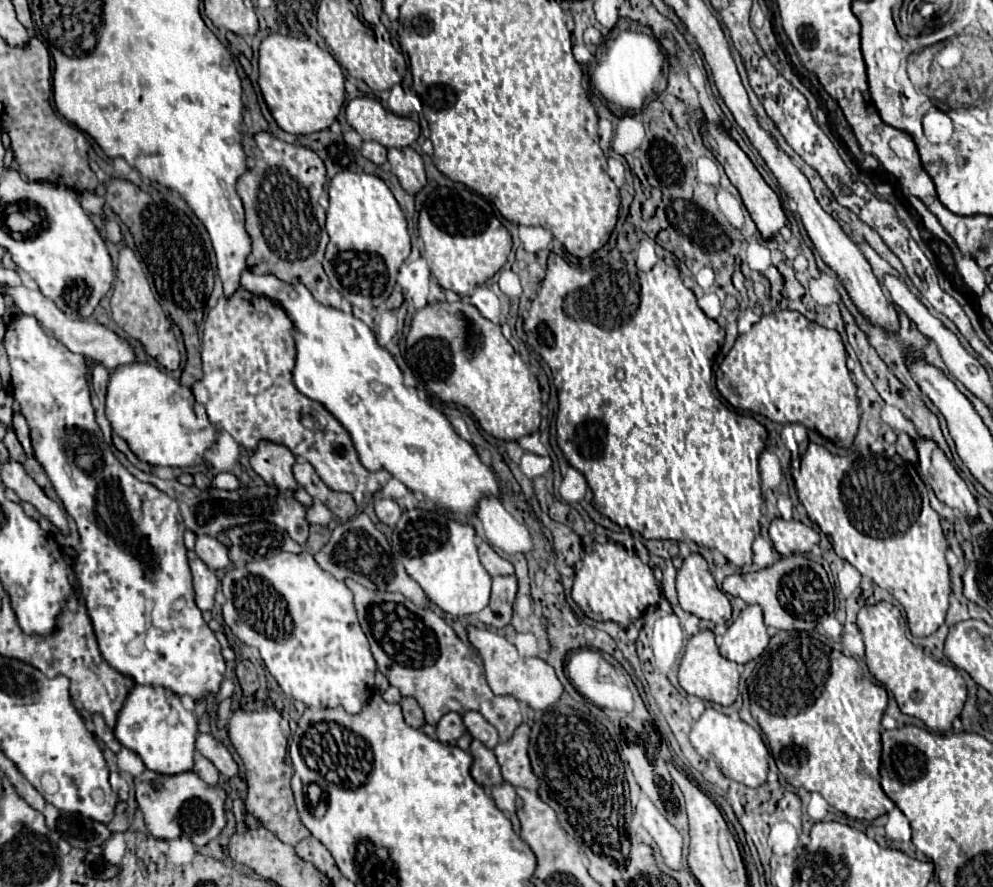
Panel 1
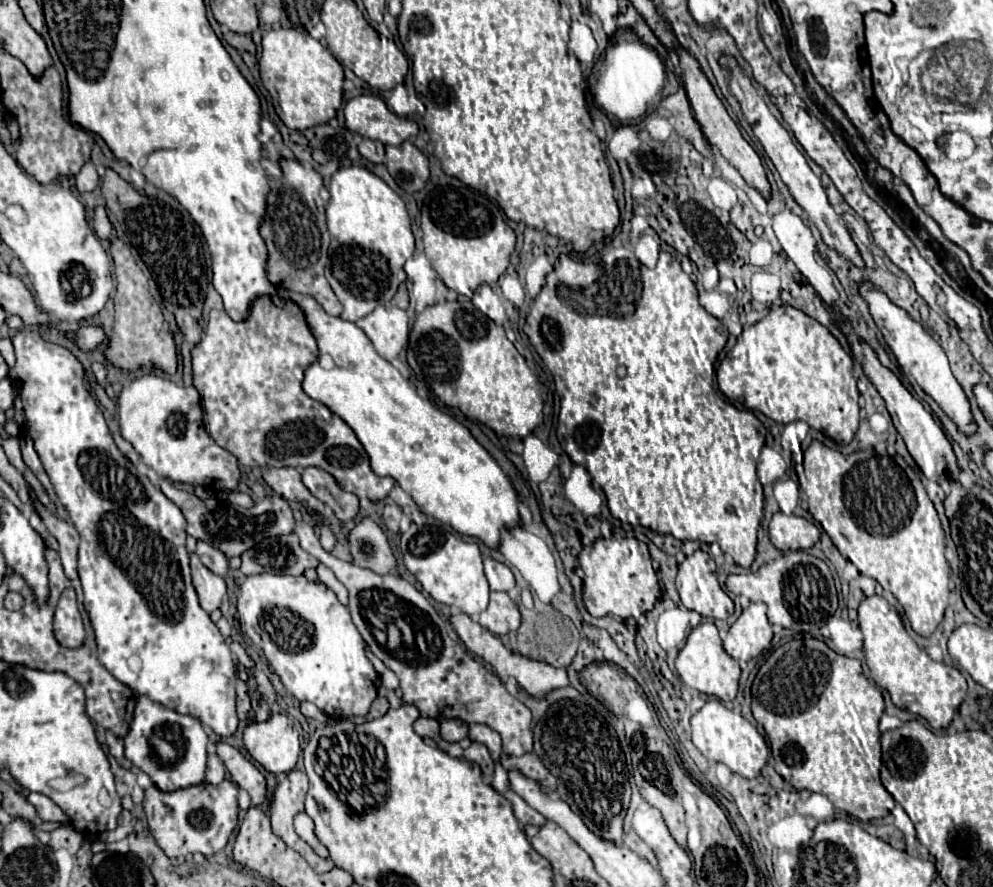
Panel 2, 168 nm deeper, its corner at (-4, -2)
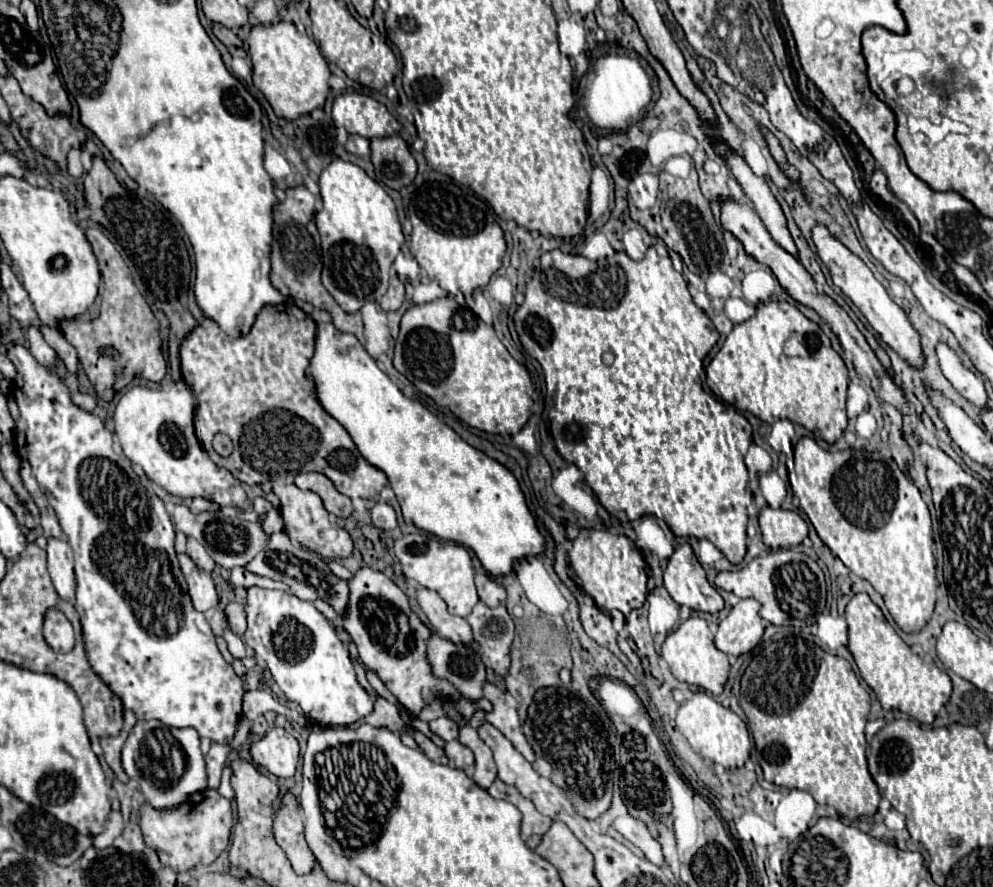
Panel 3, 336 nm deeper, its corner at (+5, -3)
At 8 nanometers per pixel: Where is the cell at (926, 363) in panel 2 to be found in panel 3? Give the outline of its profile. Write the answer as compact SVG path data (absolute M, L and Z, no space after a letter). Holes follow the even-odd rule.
M815 222L815 226L811 228L811 236L813 236L813 242L817 246L819 258L829 268L833 284L839 286L843 290L843 294L847 294L853 300L853 304L861 310L861 314L867 318L867 322L873 326L873 330L879 332L881 338L901 358L905 358L911 366L919 368L919 334L915 332L915 328L911 328L911 322L907 320L905 312L889 298L889 294L883 288L883 284L877 282L877 278L869 270L869 266L857 254L853 254L845 244L841 244L823 224Z

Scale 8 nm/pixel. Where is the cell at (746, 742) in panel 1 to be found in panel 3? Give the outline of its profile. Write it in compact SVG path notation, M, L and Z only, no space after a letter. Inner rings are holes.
M703 690L695 692L691 696L691 700L683 702L679 706L679 710L677 710L677 728L689 740L693 752L697 752L703 758L713 760L715 764L721 764L725 768L741 768L743 762L739 764L739 760L749 758L751 738L749 738L745 722L733 710L723 708L717 700L713 700L713 696L709 696Z

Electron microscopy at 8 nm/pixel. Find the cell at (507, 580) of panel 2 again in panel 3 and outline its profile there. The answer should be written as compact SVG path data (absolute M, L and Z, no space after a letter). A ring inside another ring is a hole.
M477 572L475 574L475 586L477 586L477 594L479 594L479 600L489 606L489 608L495 608L499 604L505 604L505 590L487 574L483 572Z

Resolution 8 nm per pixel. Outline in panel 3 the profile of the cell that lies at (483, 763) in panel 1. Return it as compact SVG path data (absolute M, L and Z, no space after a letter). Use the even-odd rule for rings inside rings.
M451 740L451 742L447 742L445 744L445 754L447 754L447 758L449 758L449 764L453 766L453 768L459 768L459 770L463 770L467 776L471 776L471 772L473 772L473 762L475 762L475 756L473 756L473 752L469 750L469 748L465 748L463 744L459 744L459 740Z

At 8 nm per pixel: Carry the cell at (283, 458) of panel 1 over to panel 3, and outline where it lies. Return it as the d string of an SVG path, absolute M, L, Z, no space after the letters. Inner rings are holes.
M289 484L289 486L275 486L273 488L281 506L281 516L285 520L285 532L291 540L299 542L301 546L309 548L311 552L317 552L321 558L325 560L331 560L331 558L347 558L353 554L353 540L351 536L347 534L345 528L339 528L337 524L331 522L325 506L323 506L323 500L315 494L315 492L309 492L309 490L299 490L295 484Z

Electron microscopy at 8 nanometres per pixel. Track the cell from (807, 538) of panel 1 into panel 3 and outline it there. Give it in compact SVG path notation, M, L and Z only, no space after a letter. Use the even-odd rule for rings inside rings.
M765 506L759 512L759 528L763 534L763 542L769 548L791 548L791 546L801 544L803 538L807 538L807 522L793 510L783 510L783 508L773 510L773 508Z

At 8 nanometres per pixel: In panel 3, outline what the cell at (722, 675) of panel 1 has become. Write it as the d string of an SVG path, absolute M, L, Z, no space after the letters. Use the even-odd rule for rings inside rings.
M691 616L685 622L681 622L679 628L665 638L661 646L661 658L669 664L669 670L673 672L677 680L703 688L705 692L711 692L713 696L719 696L723 692L727 674L729 674L729 660L727 660L727 654L715 648L713 634L709 630L707 620L699 616Z

